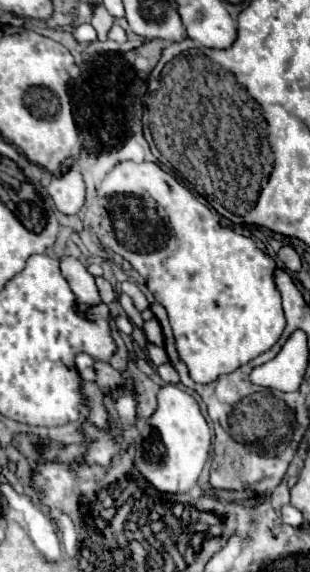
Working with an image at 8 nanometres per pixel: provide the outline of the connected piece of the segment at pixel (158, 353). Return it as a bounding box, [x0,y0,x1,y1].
[147,345,169,367]

